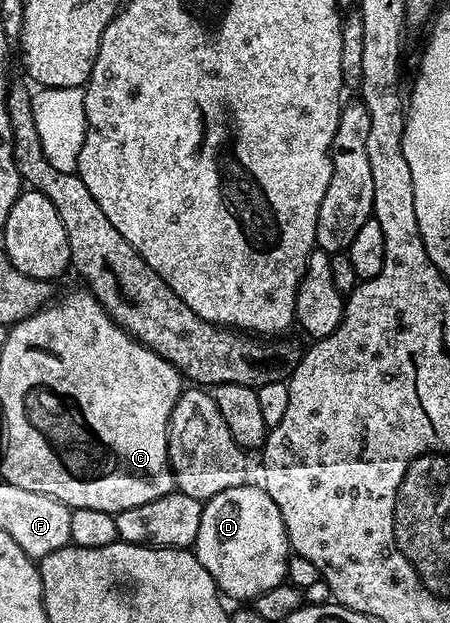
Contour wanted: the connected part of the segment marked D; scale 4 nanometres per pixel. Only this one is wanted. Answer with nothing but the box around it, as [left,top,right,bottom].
[195,484,291,603]

